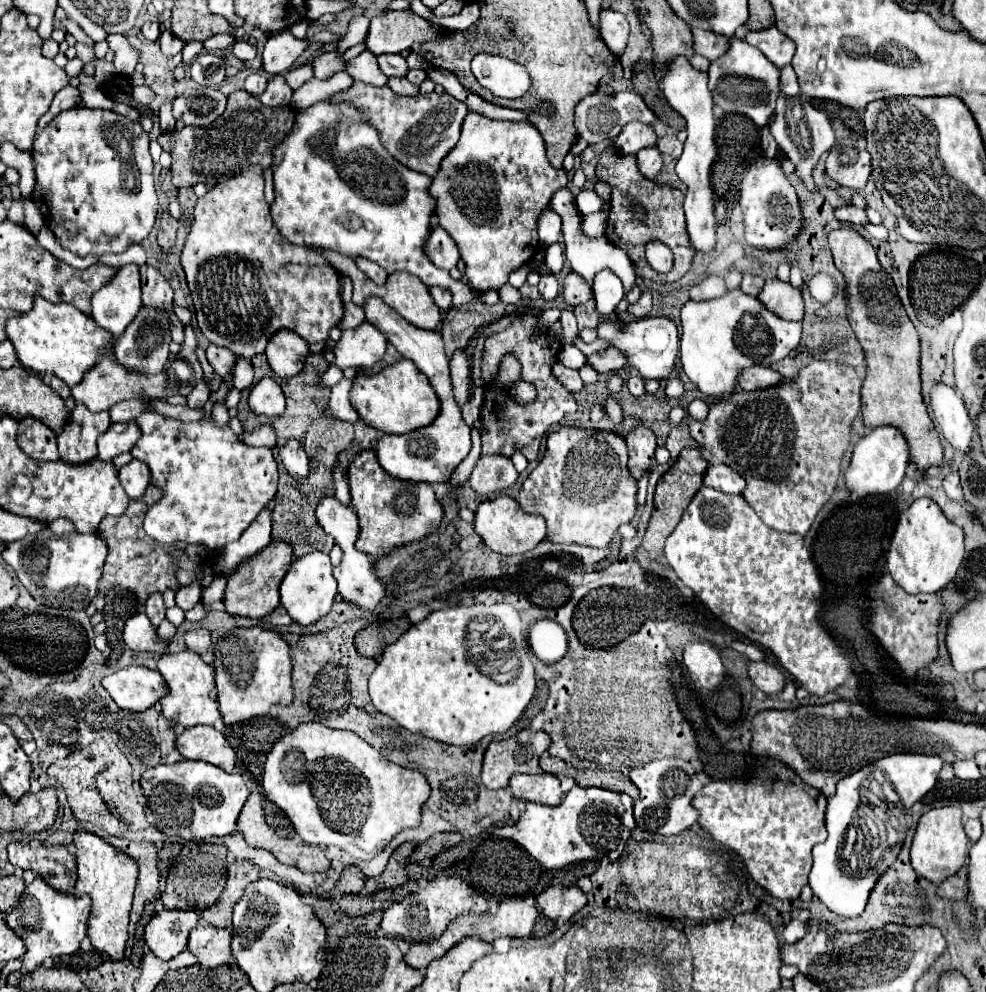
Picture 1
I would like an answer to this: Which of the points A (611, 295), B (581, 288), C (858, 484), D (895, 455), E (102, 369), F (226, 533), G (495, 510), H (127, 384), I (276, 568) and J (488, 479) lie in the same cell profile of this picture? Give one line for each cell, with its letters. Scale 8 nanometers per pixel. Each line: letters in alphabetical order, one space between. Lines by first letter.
A
B
C D
E H
F
G
I
J

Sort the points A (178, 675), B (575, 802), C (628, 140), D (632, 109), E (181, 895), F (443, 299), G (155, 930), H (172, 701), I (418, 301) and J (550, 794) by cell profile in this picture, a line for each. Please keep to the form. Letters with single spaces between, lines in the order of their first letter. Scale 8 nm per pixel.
A H
B
C
D
E
F
G
I
J

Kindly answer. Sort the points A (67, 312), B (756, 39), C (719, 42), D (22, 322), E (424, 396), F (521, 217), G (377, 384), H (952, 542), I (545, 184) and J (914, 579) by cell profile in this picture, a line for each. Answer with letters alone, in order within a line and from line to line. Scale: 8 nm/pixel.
A D
B
C
E G
F I
H J

